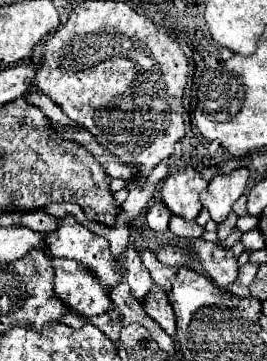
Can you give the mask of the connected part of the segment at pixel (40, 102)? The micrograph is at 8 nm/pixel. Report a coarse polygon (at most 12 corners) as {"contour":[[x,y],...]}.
{"contour":[[30,94],[30,104],[38,106],[50,120],[76,128],[62,108],[44,94]]}

